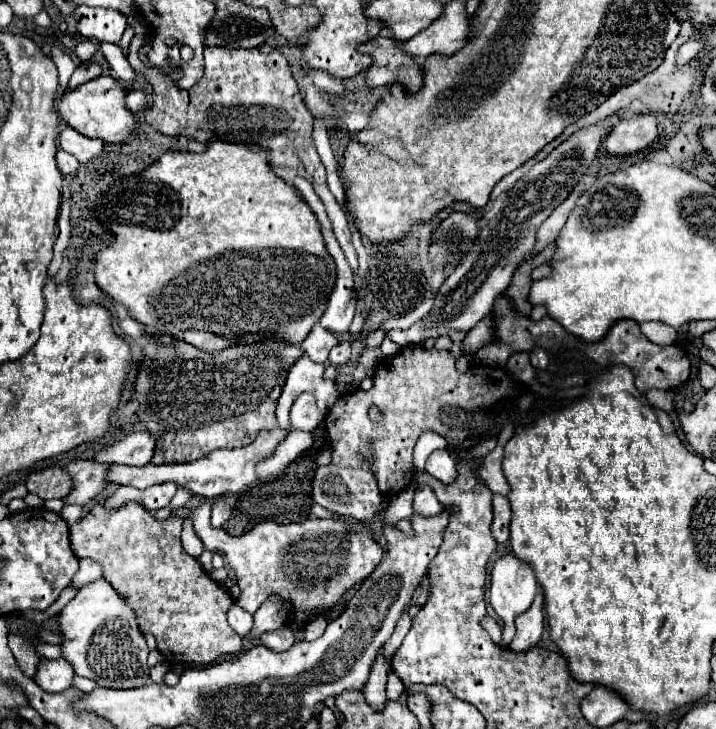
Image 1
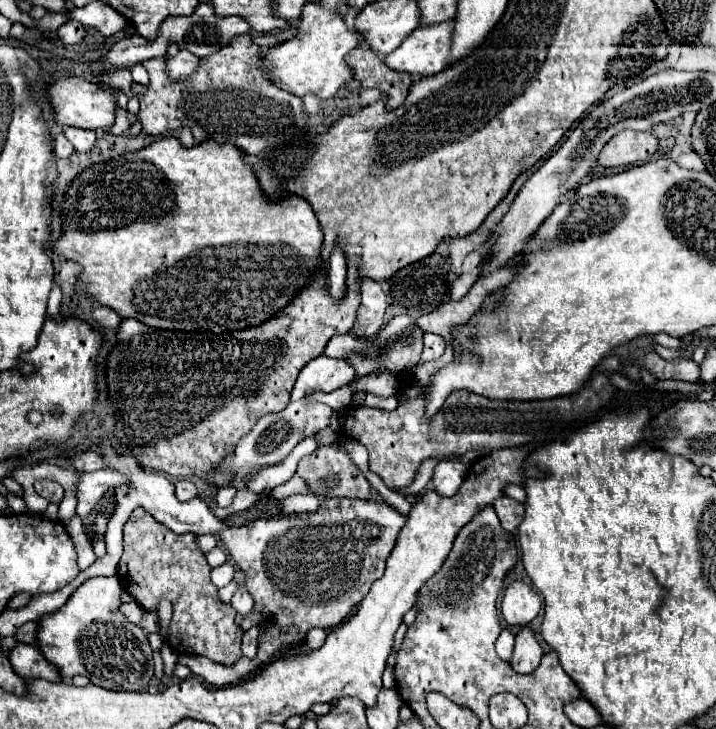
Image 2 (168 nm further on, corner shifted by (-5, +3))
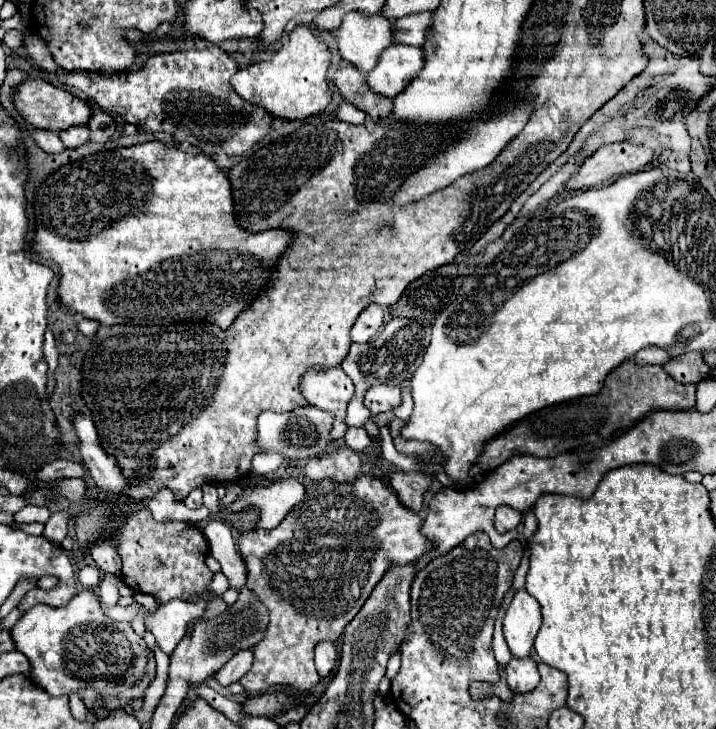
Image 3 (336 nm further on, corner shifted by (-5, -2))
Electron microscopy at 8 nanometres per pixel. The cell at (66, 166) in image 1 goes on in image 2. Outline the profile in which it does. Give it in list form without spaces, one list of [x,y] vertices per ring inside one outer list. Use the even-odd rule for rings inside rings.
[[[60,133],[60,135],[54,137],[54,153],[56,153],[56,157],[60,157],[60,159],[68,159],[68,157],[74,155],[76,151],[74,151],[74,145],[70,145],[68,139]]]

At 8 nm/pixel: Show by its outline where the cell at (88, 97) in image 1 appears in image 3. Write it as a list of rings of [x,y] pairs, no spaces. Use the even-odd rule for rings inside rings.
[[[28,78],[24,80],[16,92],[14,92],[14,108],[18,110],[18,114],[26,120],[26,124],[34,126],[34,128],[42,128],[42,130],[52,130],[52,132],[60,132],[66,130],[70,126],[80,126],[80,124],[88,124],[90,120],[90,106],[88,102],[82,102],[80,98],[72,96],[70,92],[56,88],[40,78]]]

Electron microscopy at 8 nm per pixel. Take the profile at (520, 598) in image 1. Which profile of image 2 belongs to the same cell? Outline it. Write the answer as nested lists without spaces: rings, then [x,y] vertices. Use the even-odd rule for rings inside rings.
[[[512,581],[502,597],[502,615],[510,625],[528,625],[542,609],[542,597],[524,581]]]

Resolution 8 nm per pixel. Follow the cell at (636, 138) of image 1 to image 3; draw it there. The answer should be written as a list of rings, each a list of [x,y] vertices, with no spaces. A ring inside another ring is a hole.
[[[628,142],[604,144],[566,182],[566,192],[598,188],[622,174],[644,170],[650,164],[650,160],[652,150],[648,146],[634,146]]]

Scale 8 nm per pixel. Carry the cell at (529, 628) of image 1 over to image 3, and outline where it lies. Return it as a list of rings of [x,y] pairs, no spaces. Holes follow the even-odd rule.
[[[512,658],[512,662],[506,666],[506,680],[512,692],[524,694],[530,692],[534,686],[538,686],[540,674],[532,658],[524,658],[524,660]]]

